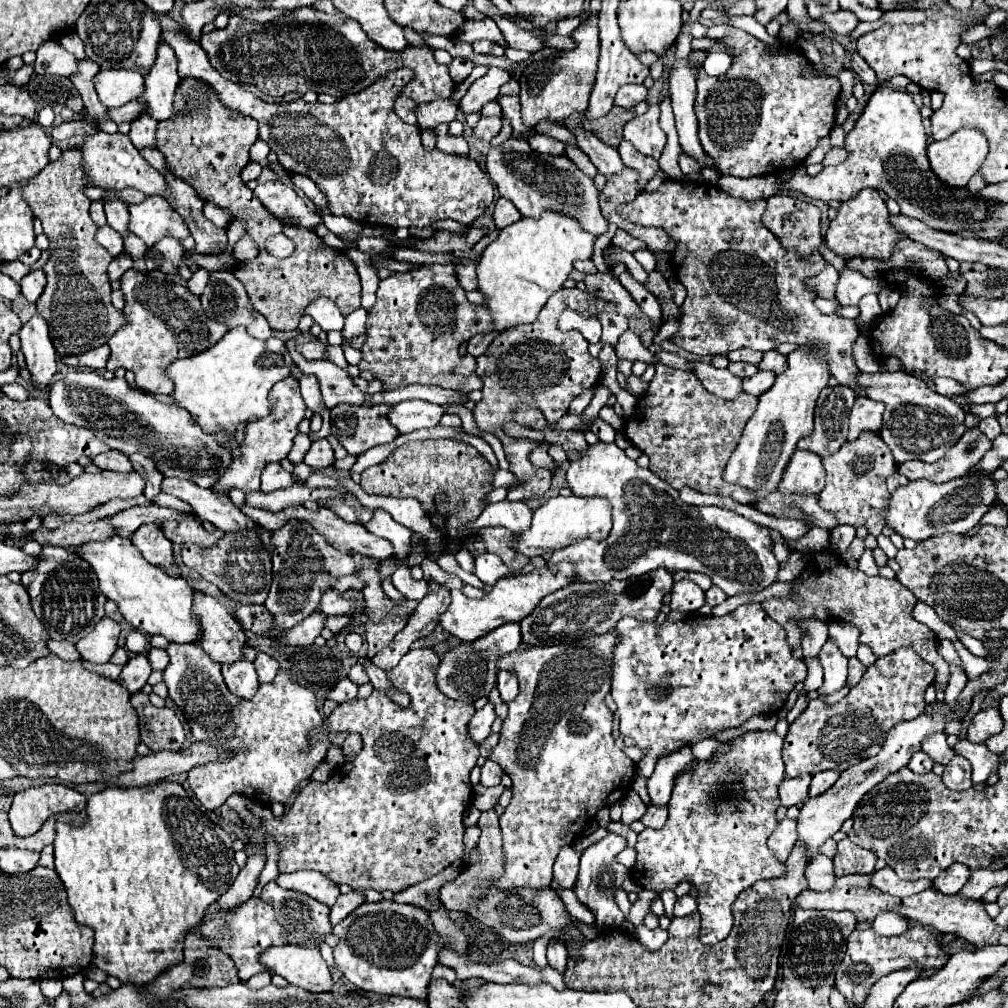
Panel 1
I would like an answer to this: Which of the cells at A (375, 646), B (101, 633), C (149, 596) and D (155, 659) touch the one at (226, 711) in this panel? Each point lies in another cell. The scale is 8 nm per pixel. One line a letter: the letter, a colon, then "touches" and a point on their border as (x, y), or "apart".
A: apart
B: apart
C: touches (183, 643)
D: touches (168, 658)

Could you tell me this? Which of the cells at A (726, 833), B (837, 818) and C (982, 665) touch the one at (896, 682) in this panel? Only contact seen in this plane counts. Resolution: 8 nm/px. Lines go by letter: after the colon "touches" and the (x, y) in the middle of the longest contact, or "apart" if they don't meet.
A: touches (782, 758)
B: touches (884, 740)
C: apart

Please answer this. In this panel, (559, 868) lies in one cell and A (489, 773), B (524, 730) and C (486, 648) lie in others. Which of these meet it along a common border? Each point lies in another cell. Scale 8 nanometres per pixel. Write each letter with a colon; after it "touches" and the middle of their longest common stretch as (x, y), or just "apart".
A: apart
B: touches (554, 861)
C: apart

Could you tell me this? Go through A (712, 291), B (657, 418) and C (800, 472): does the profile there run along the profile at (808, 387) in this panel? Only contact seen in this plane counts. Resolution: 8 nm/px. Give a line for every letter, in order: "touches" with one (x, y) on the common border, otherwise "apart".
A: touches (823, 349)
B: touches (732, 453)
C: touches (784, 468)

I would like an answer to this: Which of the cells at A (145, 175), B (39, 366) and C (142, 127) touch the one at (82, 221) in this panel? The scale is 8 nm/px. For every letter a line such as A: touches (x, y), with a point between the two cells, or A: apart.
A: touches (81, 166)
B: touches (48, 333)
C: apart

